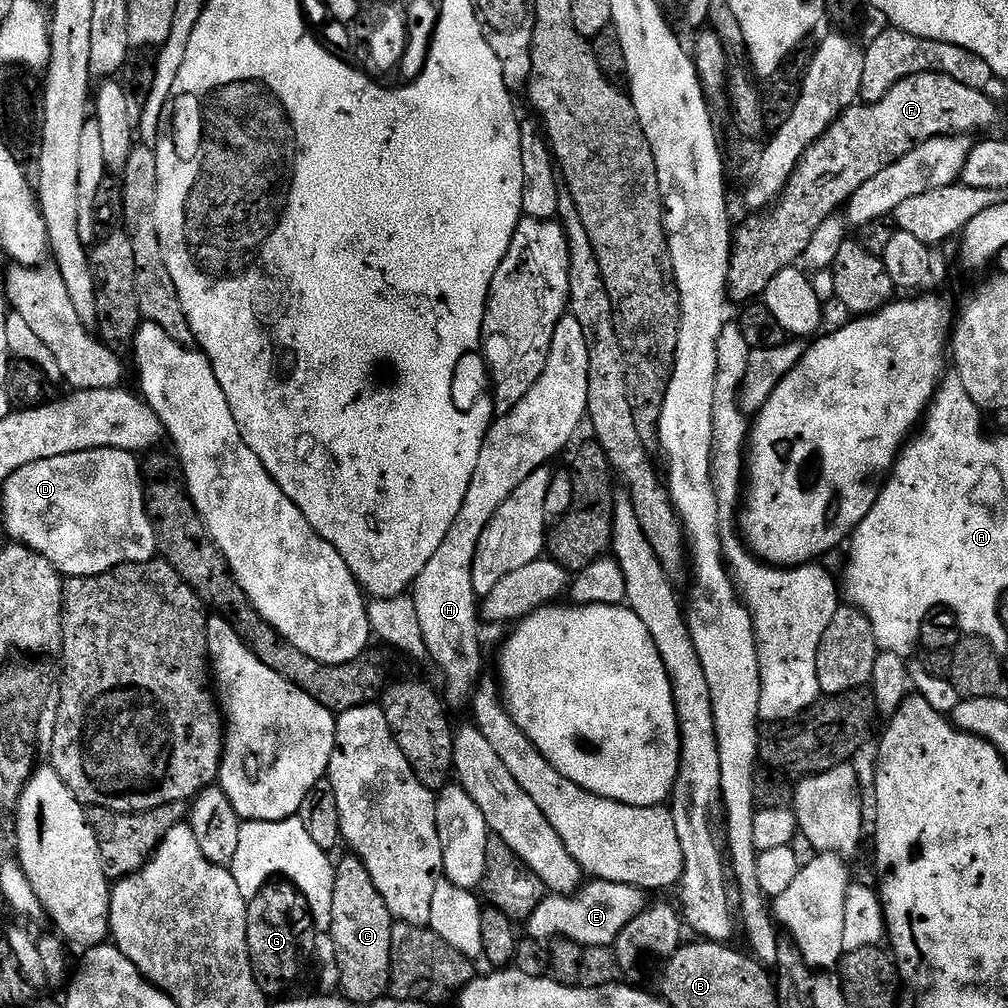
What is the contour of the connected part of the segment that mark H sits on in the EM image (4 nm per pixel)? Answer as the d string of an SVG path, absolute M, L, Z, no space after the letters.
M587 354L549 356L542 378L523 399L511 405L513 408L509 416L502 417L497 424L495 421L489 427L462 510L450 526L442 546L438 546L438 554L426 562L426 570L422 570L416 579L414 599L425 651L434 658L444 676L442 698L451 711L455 712L467 703L469 705L480 684L482 608L472 581L472 567L480 539L506 498L520 492L534 470L552 462L548 460L554 459L575 438L580 423L585 423L588 415L589 366Z

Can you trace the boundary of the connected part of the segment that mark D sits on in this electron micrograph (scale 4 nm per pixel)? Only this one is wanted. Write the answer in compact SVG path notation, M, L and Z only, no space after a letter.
M99 448L46 458L42 462L22 466L22 470L15 472L2 485L2 492L4 512L8 515L4 528L12 535L11 539L46 557L65 577L100 575L120 564L146 563L157 559L156 525L148 515L142 464L133 453Z

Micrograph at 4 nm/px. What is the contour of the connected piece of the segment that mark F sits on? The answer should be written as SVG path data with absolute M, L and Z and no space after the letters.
M923 72L922 74L914 74L913 76L908 76L904 80L900 80L878 102L874 102L873 104L860 102L845 110L840 116L840 119L832 123L821 140L817 140L816 143L813 144L812 149L800 159L800 164L796 167L796 172L792 176L792 183L789 184L786 189L786 195L783 195L770 209L759 214L754 214L756 216L752 217L746 224L742 225L739 230L735 231L733 235L733 254L728 273L729 299L733 303L742 302L741 304L746 304L761 297L766 286L773 281L775 274L780 273L784 268L793 267L793 265L797 263L799 257L810 244L811 238L814 237L814 232L818 230L818 226L820 226L822 222L825 222L825 220L831 216L837 215L837 213L841 211L842 206L847 205L849 198L851 198L859 188L866 186L866 182L870 182L870 178L874 178L874 174L882 174L882 170L886 170L886 166L890 166L898 158L910 154L910 150L914 150L927 140L942 138L943 136L967 136L969 134L977 134L976 132L982 131L983 128L990 127L996 120L996 104L987 96L988 94L987 91L966 86L962 82L958 82L954 78L950 78L941 72Z

